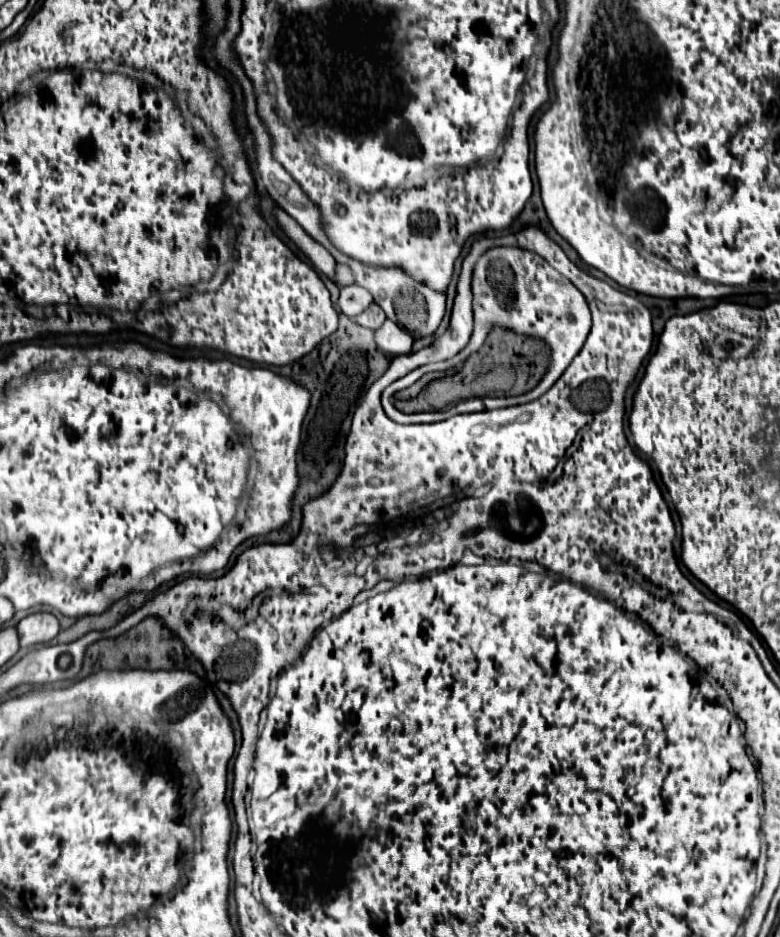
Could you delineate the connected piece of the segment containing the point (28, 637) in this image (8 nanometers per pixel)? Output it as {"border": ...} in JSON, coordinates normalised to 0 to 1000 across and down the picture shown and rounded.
{"border":[[[40,654],[22,667],[24,686],[29,693],[63,686],[76,676],[76,663],[68,654]]]}

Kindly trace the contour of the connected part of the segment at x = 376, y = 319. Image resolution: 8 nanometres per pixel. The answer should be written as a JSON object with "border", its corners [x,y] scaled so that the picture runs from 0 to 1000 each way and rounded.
{"border":[[[476,323],[460,338],[455,338],[460,343],[460,347],[465,349],[473,349],[473,351],[483,351],[491,347],[491,343],[496,340],[491,330],[483,326],[483,323]]]}

